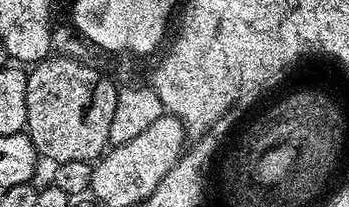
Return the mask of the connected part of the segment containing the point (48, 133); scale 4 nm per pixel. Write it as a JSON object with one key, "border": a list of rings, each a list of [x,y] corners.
{"border":[[[50,57],[42,59],[28,72],[27,75],[27,117],[25,125],[33,148],[37,151],[42,160],[50,159],[50,164],[56,165],[63,161],[93,161],[98,158],[110,146],[109,134],[111,133],[111,117],[115,114],[115,101],[117,100],[118,84],[108,75],[101,74],[95,68],[89,68],[87,64],[80,63],[79,60],[68,59],[66,57]]]}

